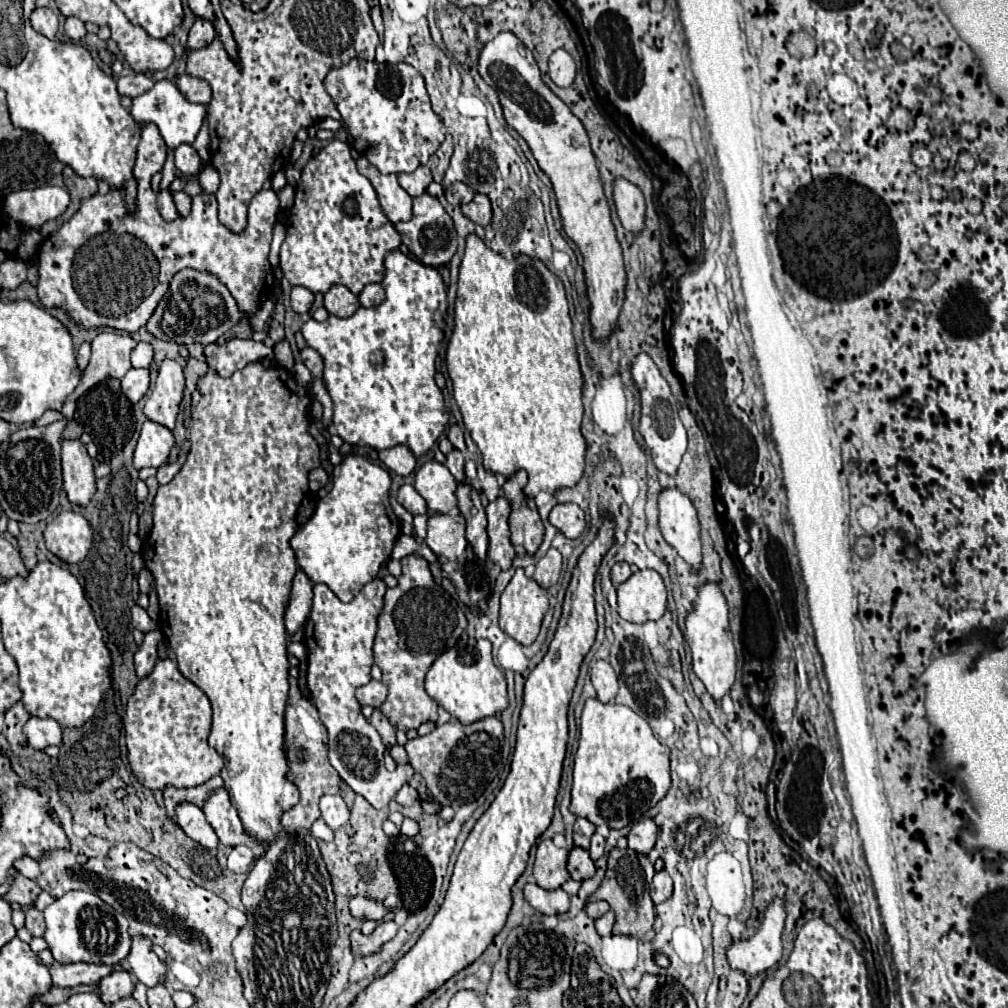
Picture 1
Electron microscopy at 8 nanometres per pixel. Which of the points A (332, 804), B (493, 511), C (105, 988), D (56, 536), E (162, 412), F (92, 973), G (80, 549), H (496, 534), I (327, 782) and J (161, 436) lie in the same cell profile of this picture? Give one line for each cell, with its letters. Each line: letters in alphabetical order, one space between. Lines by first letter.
A
B H
C
D G
E
F
I
J

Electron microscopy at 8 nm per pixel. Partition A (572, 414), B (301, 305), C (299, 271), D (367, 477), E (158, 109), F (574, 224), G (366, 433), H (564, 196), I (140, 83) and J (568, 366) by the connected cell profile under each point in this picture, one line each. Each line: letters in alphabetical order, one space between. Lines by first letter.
A J
B
C
D
E
F H
G
I

